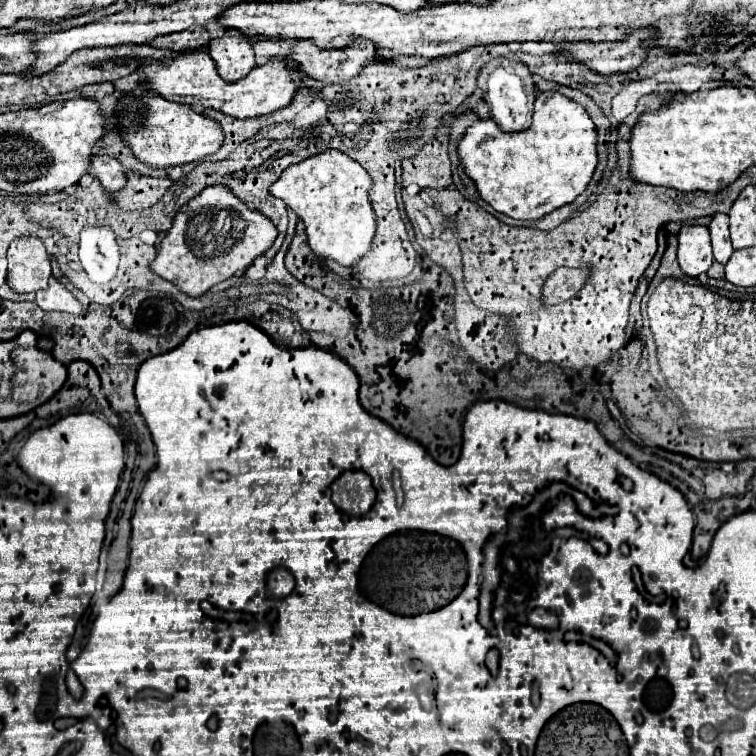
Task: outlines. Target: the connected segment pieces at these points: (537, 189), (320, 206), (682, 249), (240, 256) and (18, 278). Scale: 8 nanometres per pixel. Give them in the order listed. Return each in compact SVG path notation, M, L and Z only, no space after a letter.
M546 91L536 97L534 121L528 129L506 133L492 119L478 119L460 139L458 157L480 197L498 213L536 221L572 203L586 189L598 163L596 139L598 133L584 107L560 93Z
M332 149L290 165L270 187L270 193L282 199L304 221L308 245L316 255L348 267L370 251L376 233L376 215L368 199L370 185L370 175L354 159Z
M684 223L678 233L678 263L688 277L706 273L714 261L708 227Z
M208 185L176 213L174 225L164 235L160 251L152 261L150 269L154 269L154 273L158 273L162 279L174 283L186 295L202 297L212 285L218 285L232 275L244 275L244 271L252 265L252 261L264 255L272 247L276 237L278 237L278 229L268 217L264 217L256 209L250 209L226 185Z
M18 237L8 247L8 285L16 293L36 293L46 289L52 277L50 255L40 237Z

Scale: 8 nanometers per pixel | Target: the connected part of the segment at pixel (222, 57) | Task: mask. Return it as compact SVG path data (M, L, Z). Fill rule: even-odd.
M234 29L226 31L220 39L214 39L208 45L208 53L216 63L218 75L228 83L244 79L256 67L250 41Z

